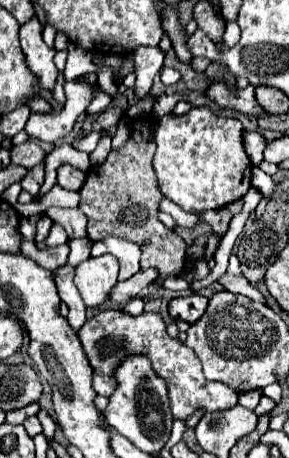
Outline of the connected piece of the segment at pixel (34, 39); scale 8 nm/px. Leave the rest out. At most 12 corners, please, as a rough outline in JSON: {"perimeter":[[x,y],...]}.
{"perimeter":[[36,17],[20,27],[26,65],[38,87],[54,91],[54,49]]}

